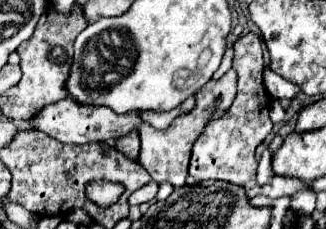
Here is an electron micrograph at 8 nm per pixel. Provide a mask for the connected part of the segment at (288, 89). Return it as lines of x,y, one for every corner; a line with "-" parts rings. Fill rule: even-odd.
269,67
263,69
263,85
269,91
269,95
273,95
275,99
283,99
283,97
293,99
299,93
297,85
293,85
291,81
287,81
281,75
273,73

